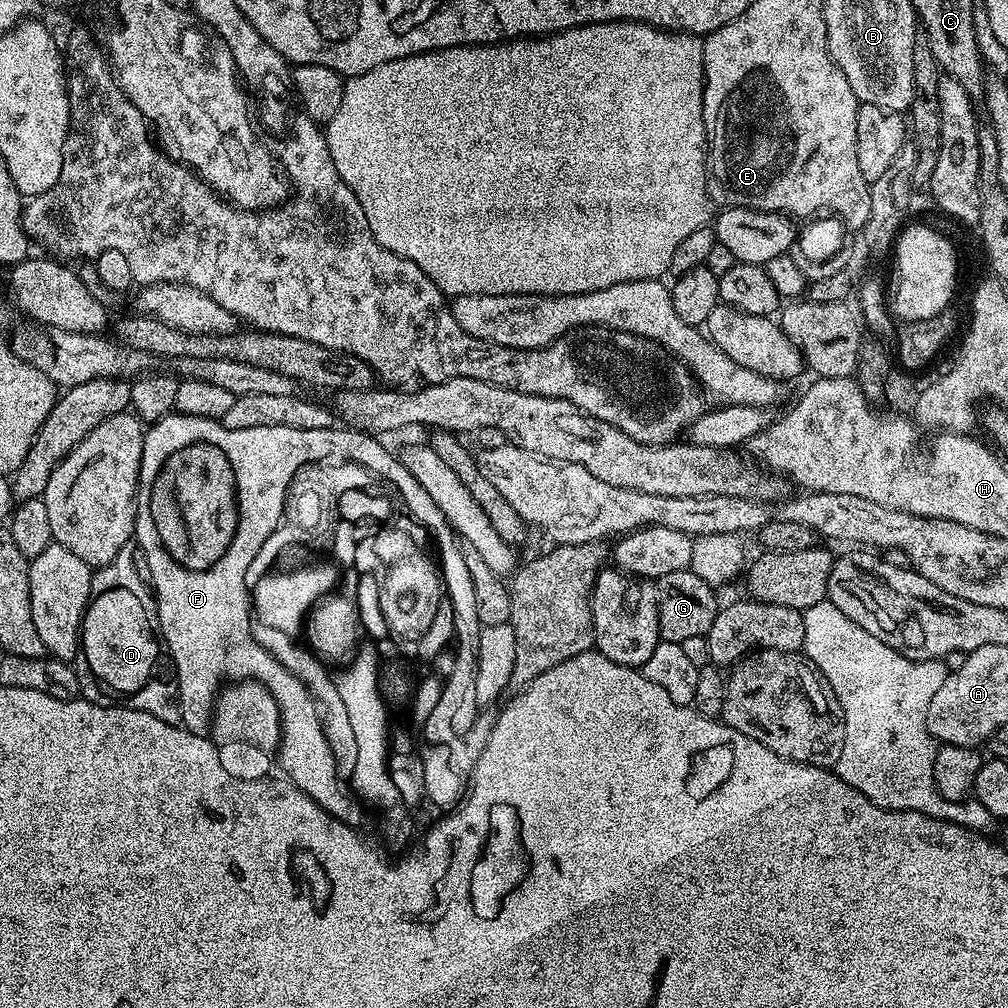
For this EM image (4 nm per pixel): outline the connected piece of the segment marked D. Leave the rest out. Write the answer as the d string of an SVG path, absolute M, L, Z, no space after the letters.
M131 547L118 550L114 562L95 569L92 573L92 594L84 610L84 623L80 625L82 659L75 665L76 673L80 676L80 696L92 704L142 710L146 714L154 714L154 718L162 718L162 722L167 724L180 724L176 673L160 634L156 598L149 581L140 577L141 565L138 560L136 565L132 551Z

